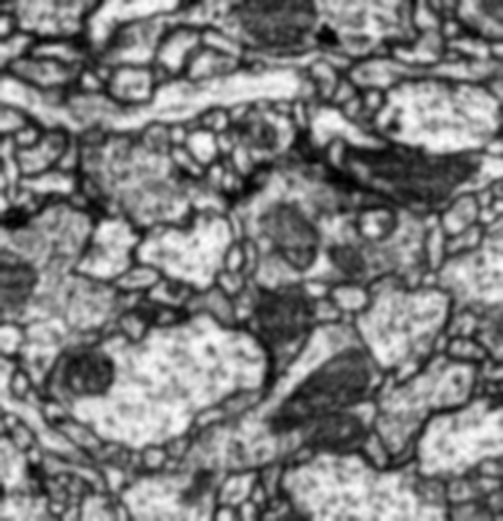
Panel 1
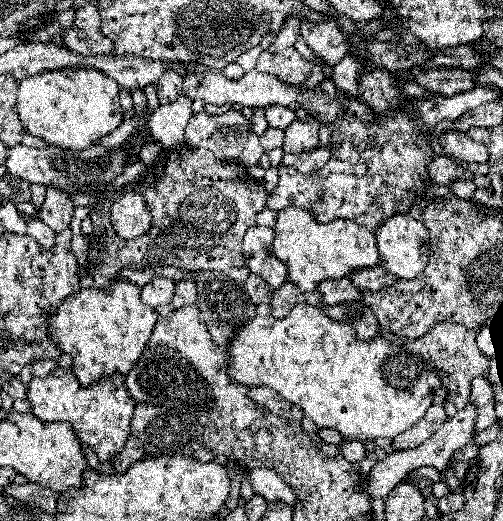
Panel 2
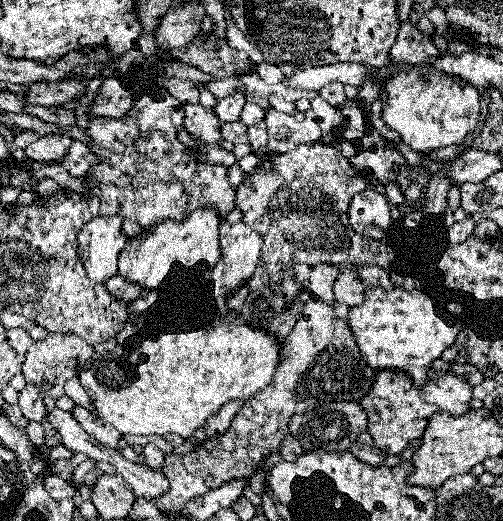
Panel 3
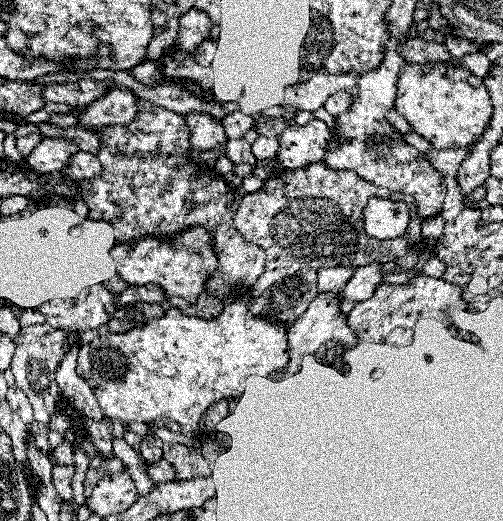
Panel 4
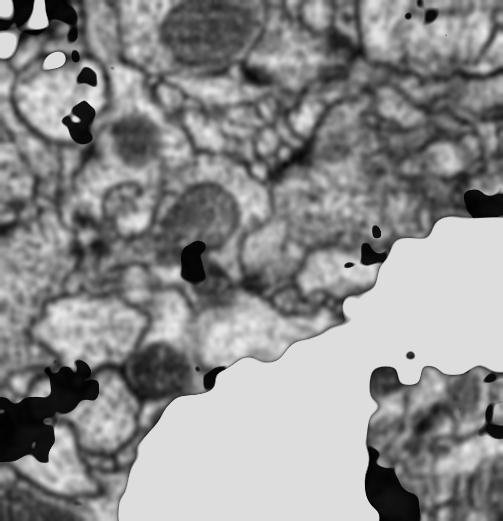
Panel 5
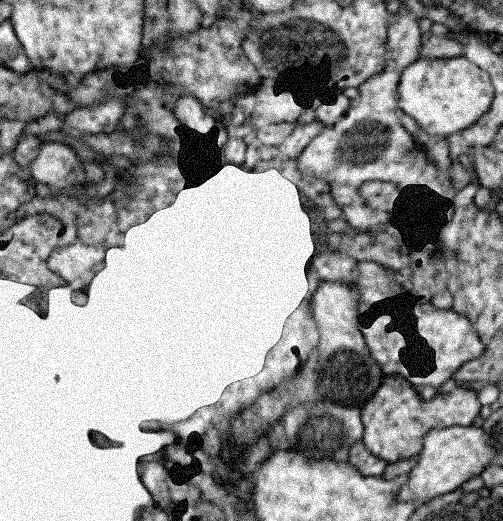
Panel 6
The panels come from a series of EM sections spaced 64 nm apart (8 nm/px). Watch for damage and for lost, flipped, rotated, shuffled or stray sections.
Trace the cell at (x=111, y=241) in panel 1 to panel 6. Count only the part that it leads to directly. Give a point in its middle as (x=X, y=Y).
(x=74, y=266)

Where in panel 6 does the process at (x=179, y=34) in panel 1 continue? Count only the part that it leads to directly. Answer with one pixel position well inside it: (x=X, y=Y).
(x=186, y=14)

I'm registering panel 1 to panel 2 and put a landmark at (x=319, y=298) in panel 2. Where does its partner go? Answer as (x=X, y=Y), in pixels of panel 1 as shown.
(x=183, y=302)

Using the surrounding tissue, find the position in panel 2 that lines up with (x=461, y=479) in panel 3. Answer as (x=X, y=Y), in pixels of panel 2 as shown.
(x=37, y=490)

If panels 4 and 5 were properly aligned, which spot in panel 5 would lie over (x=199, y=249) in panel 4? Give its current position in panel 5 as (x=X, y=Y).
(x=299, y=240)

